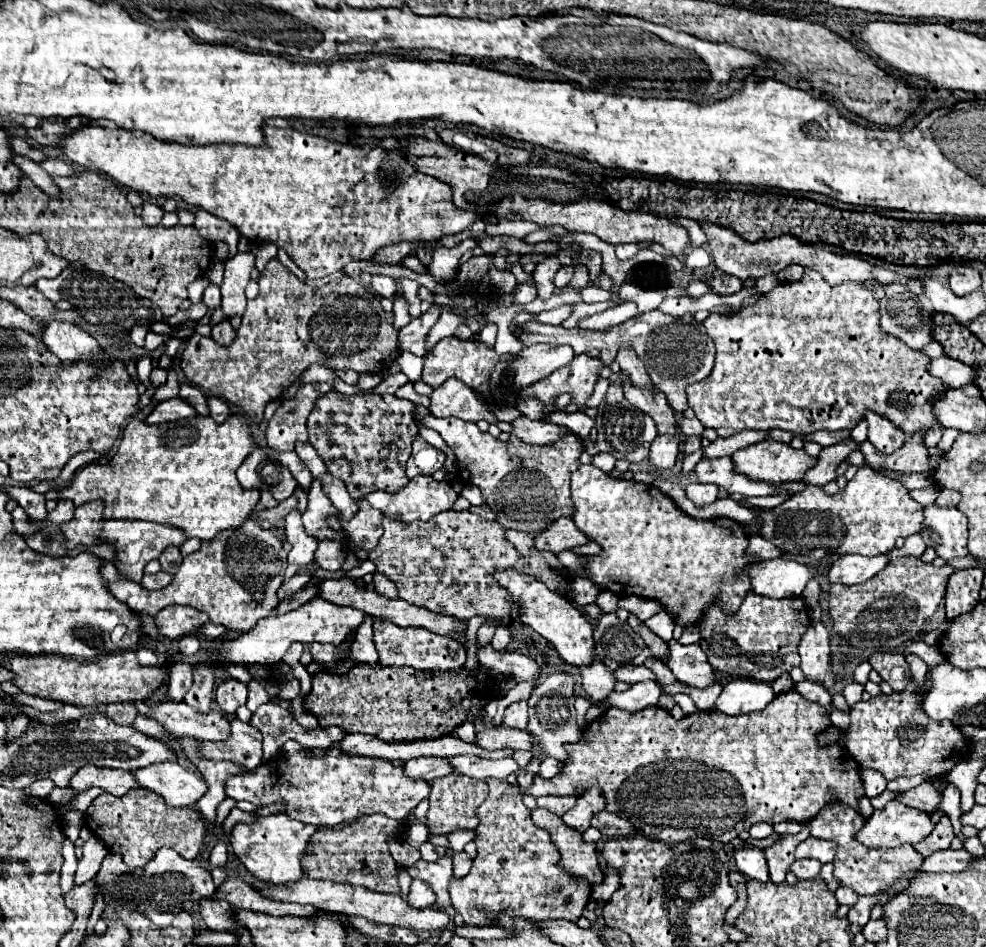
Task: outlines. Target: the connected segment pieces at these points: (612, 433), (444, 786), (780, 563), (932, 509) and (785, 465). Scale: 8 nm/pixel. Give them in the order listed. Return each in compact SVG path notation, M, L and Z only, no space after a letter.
M623 402L623 404L615 404L615 406L609 406L609 404L599 404L597 406L597 418L595 418L595 426L597 426L597 440L589 440L589 438L583 438L583 444L585 444L585 450L595 456L595 454L601 454L601 452L607 452L611 454L613 458L623 458L627 462L641 462L643 458L649 456L649 446L651 442L657 438L657 426L655 422L641 410L637 410L635 406Z
M457 772L431 780L431 808L427 812L427 828L433 836L449 836L455 830L475 830L479 826L479 818L475 814L477 806L487 798L489 788L485 780L473 780L469 776L461 776Z
M785 558L755 562L747 568L753 592L767 598L799 598L809 578L815 578L809 566Z
M931 502L923 508L925 520L921 536L927 546L935 548L939 558L951 560L957 556L967 556L967 518L953 506L939 506Z
M763 440L759 444L741 448L733 454L733 470L737 470L739 474L745 474L751 480L759 480L759 482L773 482L775 488L779 488L781 484L789 484L789 482L799 482L803 480L805 472L809 468L813 468L817 464L817 458L809 456L805 450L795 450L789 444L781 444L775 440Z

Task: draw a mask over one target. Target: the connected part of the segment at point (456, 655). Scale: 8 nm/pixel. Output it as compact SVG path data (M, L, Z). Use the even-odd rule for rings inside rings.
M375 618L373 622L373 644L379 652L379 664L383 666L411 666L415 670L431 670L431 672L445 672L445 670L459 670L465 664L465 648L447 638L433 634L425 628L401 628L393 626L393 622L385 622Z

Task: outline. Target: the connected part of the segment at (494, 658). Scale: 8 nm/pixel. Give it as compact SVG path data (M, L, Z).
M477 642L477 660L483 666L489 666L497 672L513 674L519 680L533 680L533 678L537 678L537 672L539 672L537 662L533 662L531 658L527 658L523 654L517 654L517 652L493 650L491 644L481 646Z

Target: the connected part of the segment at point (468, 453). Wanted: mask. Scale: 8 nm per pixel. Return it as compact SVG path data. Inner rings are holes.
M433 414L417 418L425 428L433 428L457 456L459 476L465 484L473 484L483 492L485 502L497 514L503 528L515 528L529 534L541 532L553 520L573 514L569 496L569 478L581 466L579 456L583 444L571 432L547 446L531 446L521 440L501 442L481 432L477 424L459 418L437 418Z

